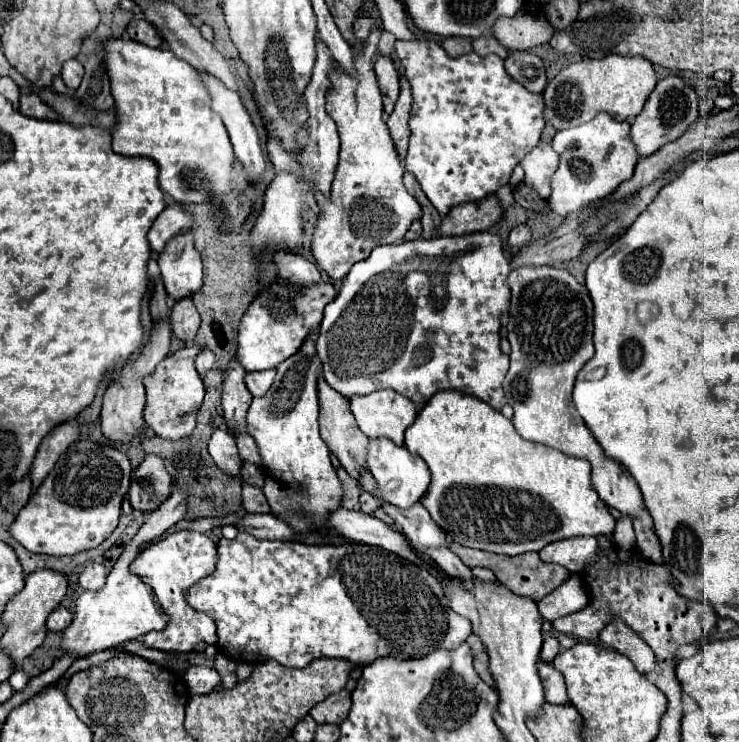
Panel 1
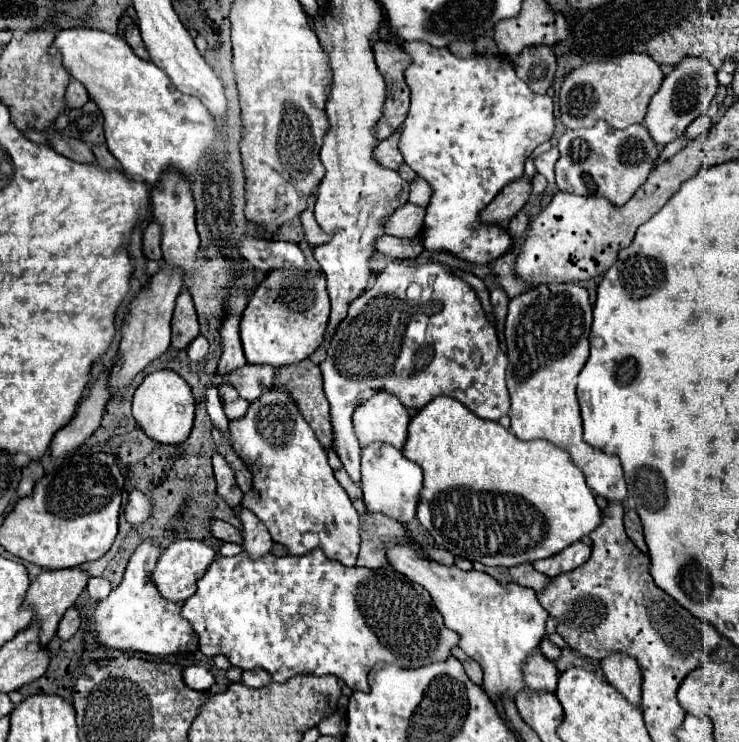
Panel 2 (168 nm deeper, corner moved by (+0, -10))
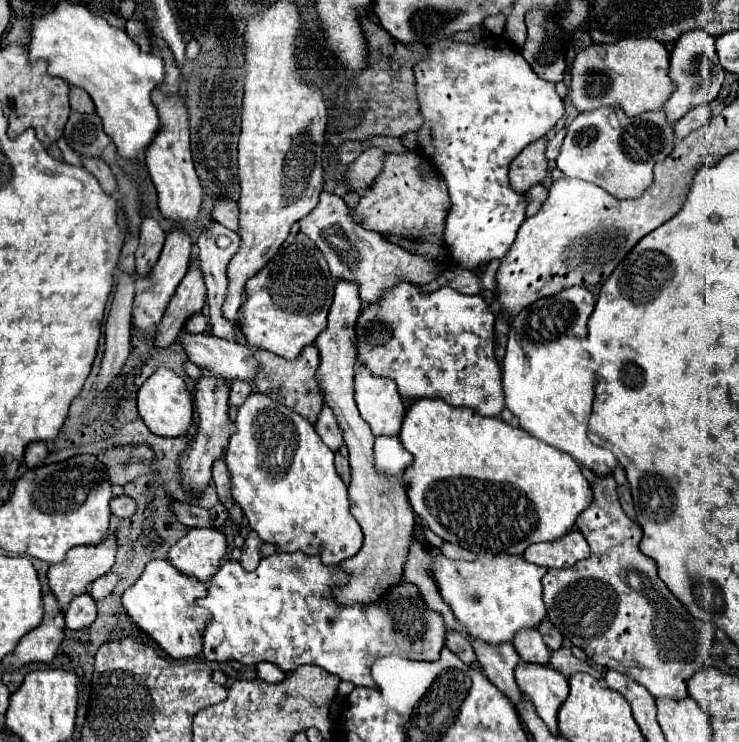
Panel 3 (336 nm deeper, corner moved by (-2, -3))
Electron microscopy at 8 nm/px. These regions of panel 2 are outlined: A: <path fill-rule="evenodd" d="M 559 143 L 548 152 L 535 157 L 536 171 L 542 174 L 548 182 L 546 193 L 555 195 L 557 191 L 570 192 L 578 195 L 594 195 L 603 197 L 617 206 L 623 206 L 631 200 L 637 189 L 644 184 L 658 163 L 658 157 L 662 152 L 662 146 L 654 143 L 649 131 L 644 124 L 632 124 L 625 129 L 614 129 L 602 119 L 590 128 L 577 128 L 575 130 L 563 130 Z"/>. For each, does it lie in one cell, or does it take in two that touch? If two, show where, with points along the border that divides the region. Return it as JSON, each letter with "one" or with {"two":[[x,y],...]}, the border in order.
{"A":{"two":[[556,144],[559,154],[553,167],[553,174],[558,190]]}}

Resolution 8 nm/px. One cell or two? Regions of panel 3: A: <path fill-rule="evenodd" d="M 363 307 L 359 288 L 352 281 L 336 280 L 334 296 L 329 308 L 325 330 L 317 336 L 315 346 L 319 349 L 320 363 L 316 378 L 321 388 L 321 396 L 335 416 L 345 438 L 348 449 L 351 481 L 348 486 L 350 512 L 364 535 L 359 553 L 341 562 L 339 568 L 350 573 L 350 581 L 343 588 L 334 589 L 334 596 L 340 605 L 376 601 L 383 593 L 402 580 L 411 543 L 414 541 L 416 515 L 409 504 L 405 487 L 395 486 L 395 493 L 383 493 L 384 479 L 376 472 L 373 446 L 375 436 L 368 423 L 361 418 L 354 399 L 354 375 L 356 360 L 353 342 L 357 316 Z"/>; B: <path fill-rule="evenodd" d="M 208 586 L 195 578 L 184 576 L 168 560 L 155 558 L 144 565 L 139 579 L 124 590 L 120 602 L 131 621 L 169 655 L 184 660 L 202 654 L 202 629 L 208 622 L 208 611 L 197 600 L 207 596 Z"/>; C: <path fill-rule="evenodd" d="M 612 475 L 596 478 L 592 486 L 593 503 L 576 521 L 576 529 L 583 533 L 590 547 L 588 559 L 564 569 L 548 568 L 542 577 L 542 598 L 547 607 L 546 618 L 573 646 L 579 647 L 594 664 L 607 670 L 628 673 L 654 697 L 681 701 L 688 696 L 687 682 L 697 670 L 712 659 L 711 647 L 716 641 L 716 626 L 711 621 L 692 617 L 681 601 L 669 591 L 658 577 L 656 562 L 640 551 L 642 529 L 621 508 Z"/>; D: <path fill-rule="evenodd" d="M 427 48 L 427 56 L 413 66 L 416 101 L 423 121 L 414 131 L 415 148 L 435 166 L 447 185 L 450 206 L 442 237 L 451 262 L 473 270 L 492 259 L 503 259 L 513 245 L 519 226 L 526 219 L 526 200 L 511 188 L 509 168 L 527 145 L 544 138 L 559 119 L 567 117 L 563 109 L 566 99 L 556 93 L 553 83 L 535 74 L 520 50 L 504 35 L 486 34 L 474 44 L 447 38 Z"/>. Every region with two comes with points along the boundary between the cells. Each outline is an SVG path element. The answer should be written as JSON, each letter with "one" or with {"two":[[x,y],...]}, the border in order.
{"A":"one","B":"one","C":"one","D":"one"}

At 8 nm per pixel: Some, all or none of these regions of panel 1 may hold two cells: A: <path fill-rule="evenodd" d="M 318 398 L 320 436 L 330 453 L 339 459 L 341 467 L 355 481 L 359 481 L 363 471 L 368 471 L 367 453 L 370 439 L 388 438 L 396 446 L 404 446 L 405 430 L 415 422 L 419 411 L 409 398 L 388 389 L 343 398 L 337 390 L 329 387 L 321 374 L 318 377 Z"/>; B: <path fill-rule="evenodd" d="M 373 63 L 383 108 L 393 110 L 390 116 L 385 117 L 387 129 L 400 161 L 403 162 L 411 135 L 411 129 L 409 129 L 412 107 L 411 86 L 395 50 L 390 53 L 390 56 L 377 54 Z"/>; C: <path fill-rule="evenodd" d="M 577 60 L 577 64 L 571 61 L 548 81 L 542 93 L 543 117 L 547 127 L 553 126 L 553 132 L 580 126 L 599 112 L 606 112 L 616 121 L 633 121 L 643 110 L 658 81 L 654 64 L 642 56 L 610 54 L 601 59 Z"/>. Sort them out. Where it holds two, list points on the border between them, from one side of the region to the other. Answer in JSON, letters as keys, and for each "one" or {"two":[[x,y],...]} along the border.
{"A":{"two":[[348,399],[347,402],[356,425],[370,438]]},"B":{"two":[[390,56],[398,74],[399,84],[398,95],[393,109]]},"C":"one"}

